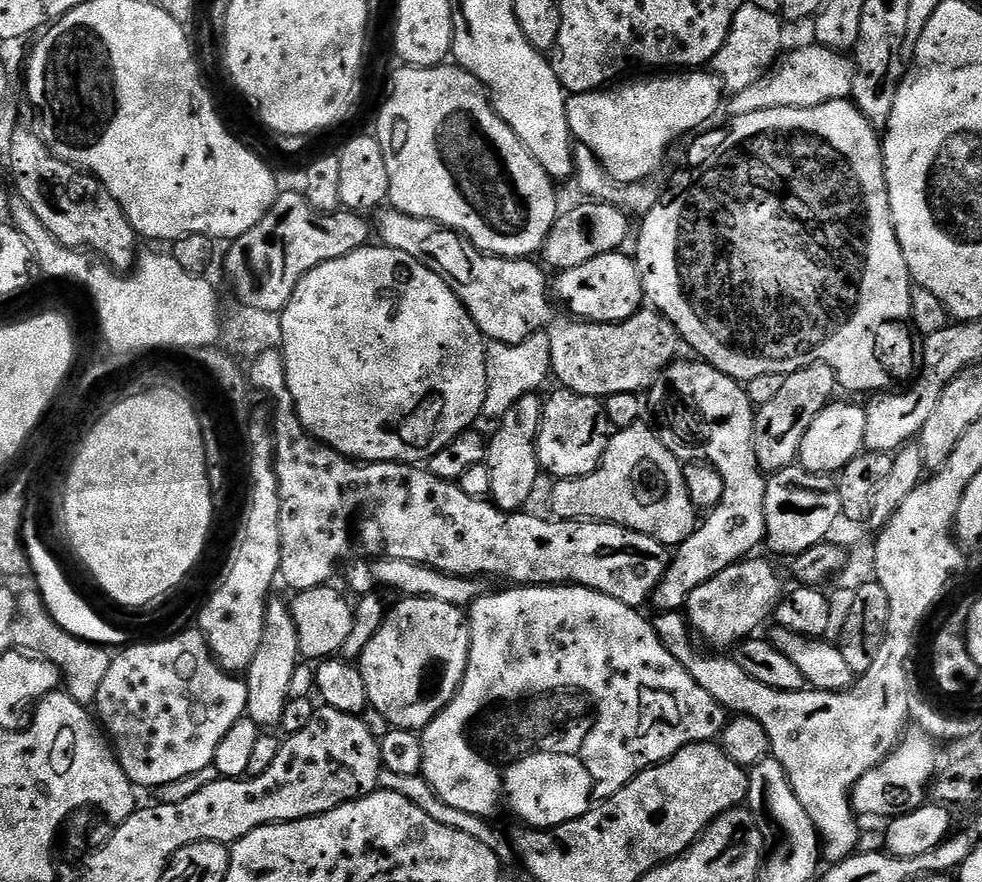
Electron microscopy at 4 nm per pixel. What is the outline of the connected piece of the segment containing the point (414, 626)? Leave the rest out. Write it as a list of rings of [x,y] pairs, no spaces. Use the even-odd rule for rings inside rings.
[[[425,596],[404,598],[385,618],[380,629],[368,640],[358,667],[366,682],[368,703],[386,718],[392,728],[404,728],[419,733],[453,698],[466,674],[470,658],[470,626],[465,609],[455,608],[450,602],[438,602]]]

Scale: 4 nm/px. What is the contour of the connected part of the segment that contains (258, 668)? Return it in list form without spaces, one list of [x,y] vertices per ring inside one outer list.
[[[269,599],[262,642],[258,646],[258,654],[254,654],[254,662],[250,662],[246,675],[243,677],[248,693],[247,719],[253,720],[262,730],[276,728],[282,722],[282,710],[286,710],[290,694],[290,682],[294,679],[294,670],[302,662],[298,630],[294,626],[292,609],[289,601]]]

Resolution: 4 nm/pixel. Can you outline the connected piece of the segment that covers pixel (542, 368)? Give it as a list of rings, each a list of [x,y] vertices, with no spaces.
[[[541,330],[533,332],[517,344],[503,344],[493,340],[487,345],[486,351],[488,389],[483,415],[496,422],[506,414],[506,410],[510,410],[510,406],[514,406],[514,402],[518,402],[518,398],[526,398],[526,394],[541,391],[540,387],[547,382],[552,372],[552,338],[547,331]]]

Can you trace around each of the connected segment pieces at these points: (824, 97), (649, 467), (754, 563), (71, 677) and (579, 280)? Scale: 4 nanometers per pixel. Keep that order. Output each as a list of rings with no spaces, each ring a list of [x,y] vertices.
[[[817,42],[811,44],[809,48],[796,48],[792,53],[789,51],[765,76],[758,78],[754,86],[731,93],[722,104],[725,121],[731,122],[758,110],[809,108],[822,106],[826,102],[849,99],[856,72],[853,61],[843,51],[827,48]]]
[[[651,423],[613,431],[600,464],[593,472],[575,480],[557,479],[552,486],[552,516],[558,520],[599,520],[602,524],[617,524],[635,532],[646,534],[665,546],[679,546],[694,534],[698,527],[698,509],[692,502],[692,493],[684,477],[684,468],[666,446],[662,446],[660,433]]]
[[[745,558],[739,564],[732,564],[722,574],[710,578],[710,582],[702,582],[694,594],[690,594],[686,605],[686,615],[691,631],[697,637],[700,636],[708,644],[713,644],[713,649],[728,650],[739,645],[740,641],[751,637],[752,632],[764,619],[773,615],[774,609],[782,599],[780,592],[780,576],[776,573],[776,568],[768,560],[756,560],[757,558]]]
[[[31,591],[19,593],[16,648],[51,662],[60,670],[68,695],[74,697],[79,704],[95,705],[98,686],[102,686],[102,678],[106,678],[106,670],[110,670],[113,653],[107,647],[90,644],[66,631],[48,612],[39,591]]]
[[[621,250],[598,254],[598,258],[582,262],[582,266],[563,269],[557,275],[560,277],[554,280],[555,299],[559,303],[561,300],[573,317],[594,324],[621,324],[623,320],[629,320],[645,307],[646,297],[636,261],[626,253],[627,251]]]

